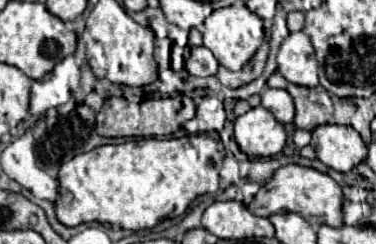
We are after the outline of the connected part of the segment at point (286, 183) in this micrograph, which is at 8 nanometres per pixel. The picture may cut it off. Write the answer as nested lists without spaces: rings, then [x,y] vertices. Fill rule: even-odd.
[[[285,165],[279,167],[269,183],[261,187],[261,191],[255,195],[255,199],[249,203],[249,211],[259,217],[269,217],[273,213],[299,213],[303,219],[307,219],[311,225],[331,225],[341,227],[343,225],[343,189],[341,185],[331,179],[327,173],[321,173],[311,167],[301,165]]]

